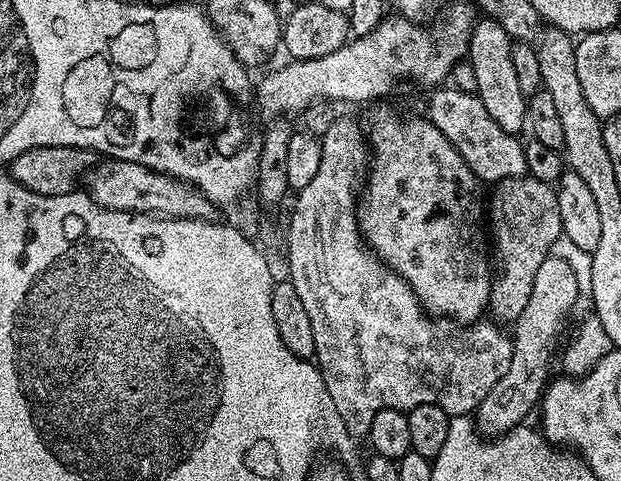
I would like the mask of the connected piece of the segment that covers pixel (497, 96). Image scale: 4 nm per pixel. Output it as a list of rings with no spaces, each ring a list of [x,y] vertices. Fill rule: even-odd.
[[[488,18],[478,19],[473,25],[473,34],[469,39],[469,50],[467,53],[467,62],[471,66],[475,66],[475,82],[477,83],[476,96],[481,99],[483,106],[487,106],[487,114],[491,114],[491,118],[495,118],[495,122],[499,122],[499,126],[503,126],[503,130],[514,134],[520,133],[520,128],[524,129],[527,124],[527,98],[523,94],[523,90],[519,90],[519,77],[515,74],[515,65],[511,63],[511,50],[514,41],[510,40],[507,30],[503,30],[503,26],[499,26],[499,22]]]

